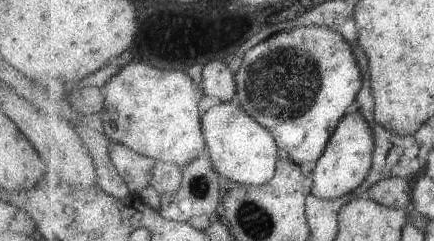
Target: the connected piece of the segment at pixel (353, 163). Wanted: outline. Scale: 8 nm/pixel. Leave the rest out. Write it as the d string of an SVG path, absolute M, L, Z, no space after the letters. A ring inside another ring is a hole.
M360 110L342 118L338 129L330 138L325 154L317 161L309 181L309 194L322 200L338 199L345 194L354 192L369 178L373 170L375 150L373 128L366 122Z

